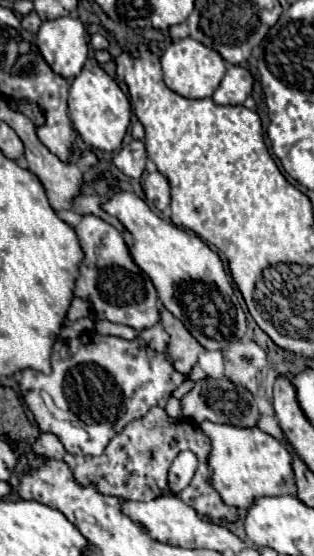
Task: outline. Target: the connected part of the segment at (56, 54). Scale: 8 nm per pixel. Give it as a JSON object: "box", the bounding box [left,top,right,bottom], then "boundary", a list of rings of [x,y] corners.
{"box":[37,16,87,78],"boundary":[[[75,16],[45,20],[37,32],[37,46],[47,64],[63,78],[75,78],[87,60],[85,28]]]}

